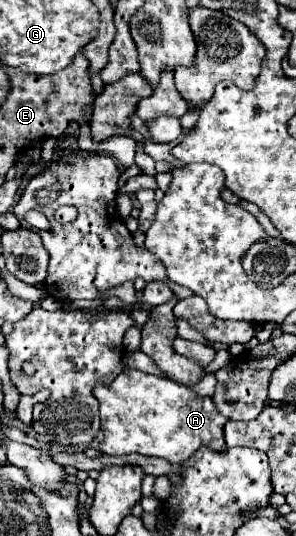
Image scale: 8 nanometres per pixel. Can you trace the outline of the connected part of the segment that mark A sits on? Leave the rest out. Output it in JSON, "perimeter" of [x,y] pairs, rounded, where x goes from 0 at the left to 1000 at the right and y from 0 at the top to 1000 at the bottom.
{"perimeter":[[[422,685],[375,718],[328,718],[314,737],[334,748],[334,774],[341,774],[341,800],[314,819],[307,834],[355,845],[355,849],[436,849],[476,845],[503,853],[544,853],[571,864],[618,864],[639,856],[679,830],[720,841],[760,841],[760,815],[753,797],[767,782],[733,767],[726,752],[706,741],[672,741],[652,726],[605,718],[578,707],[530,703],[510,696],[483,696],[470,688]]]}

